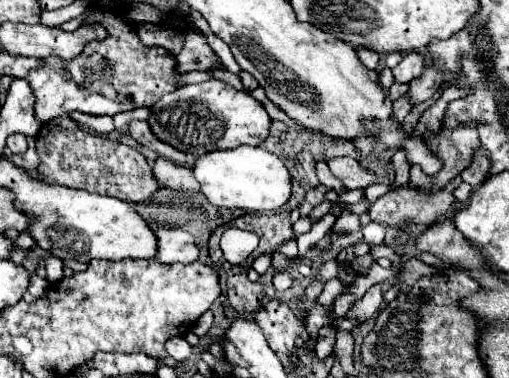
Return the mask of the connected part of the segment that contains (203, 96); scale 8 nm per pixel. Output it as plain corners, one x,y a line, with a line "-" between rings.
216,79
198,85
186,85
178,91
166,93
152,107
148,123
158,139
194,157
216,149
262,145
270,133
270,117
262,103
256,101
250,93
238,91

